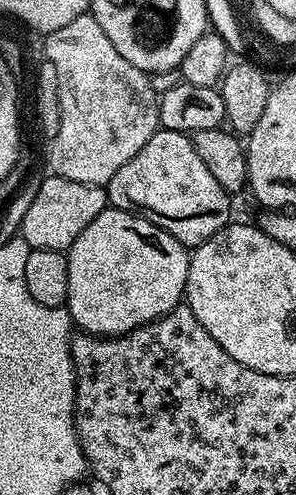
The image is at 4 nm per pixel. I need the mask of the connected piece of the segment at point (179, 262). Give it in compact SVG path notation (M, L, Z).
M108 207L80 231L66 253L68 263L68 299L65 308L71 322L78 325L83 334L97 335L103 339L131 333L141 325L147 325L168 311L175 309L183 300L190 266L190 253L168 231L148 223L148 219L135 213Z

